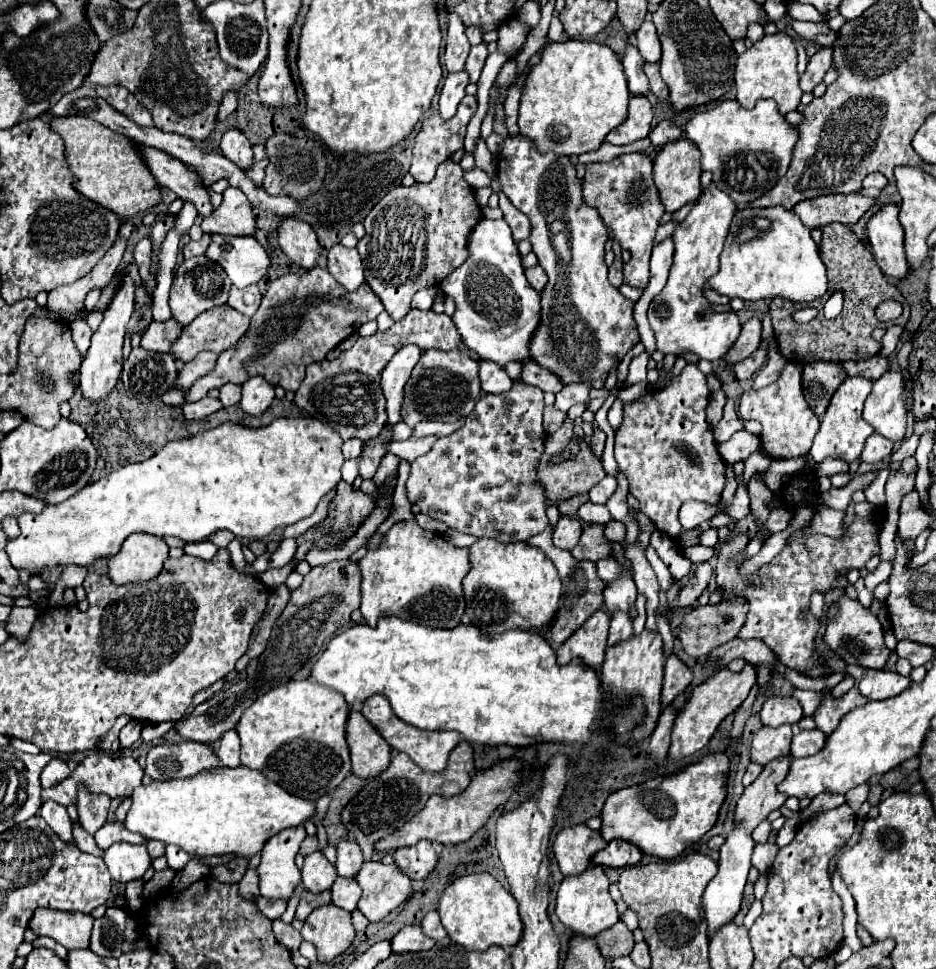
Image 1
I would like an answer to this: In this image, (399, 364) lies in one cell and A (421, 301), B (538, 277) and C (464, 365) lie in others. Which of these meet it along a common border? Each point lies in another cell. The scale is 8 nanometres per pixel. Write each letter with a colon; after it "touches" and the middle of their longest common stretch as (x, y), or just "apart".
A: apart
B: apart
C: touches (405, 384)

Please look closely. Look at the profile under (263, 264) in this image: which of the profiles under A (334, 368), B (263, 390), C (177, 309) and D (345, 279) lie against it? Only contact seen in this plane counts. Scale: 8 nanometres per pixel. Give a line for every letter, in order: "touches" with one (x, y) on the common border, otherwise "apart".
A: apart
B: apart
C: touches (221, 267)
D: apart

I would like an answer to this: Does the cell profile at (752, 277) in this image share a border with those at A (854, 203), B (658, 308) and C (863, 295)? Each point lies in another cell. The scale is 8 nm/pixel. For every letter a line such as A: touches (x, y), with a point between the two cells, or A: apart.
A: touches (800, 220)
B: touches (722, 248)
C: touches (826, 276)

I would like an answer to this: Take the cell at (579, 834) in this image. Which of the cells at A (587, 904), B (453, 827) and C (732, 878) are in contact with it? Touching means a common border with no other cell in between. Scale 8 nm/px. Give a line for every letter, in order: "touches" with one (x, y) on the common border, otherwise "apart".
A: touches (578, 873)
B: apart
C: apart

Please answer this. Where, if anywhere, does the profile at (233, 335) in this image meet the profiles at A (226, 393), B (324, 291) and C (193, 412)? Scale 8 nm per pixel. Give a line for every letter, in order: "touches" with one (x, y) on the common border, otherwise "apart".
A: apart
B: touches (238, 339)
C: apart

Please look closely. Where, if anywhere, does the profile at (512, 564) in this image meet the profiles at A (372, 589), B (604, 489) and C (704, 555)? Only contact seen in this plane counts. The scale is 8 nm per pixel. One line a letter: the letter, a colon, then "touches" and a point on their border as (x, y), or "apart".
A: touches (463, 580)
B: apart
C: apart

